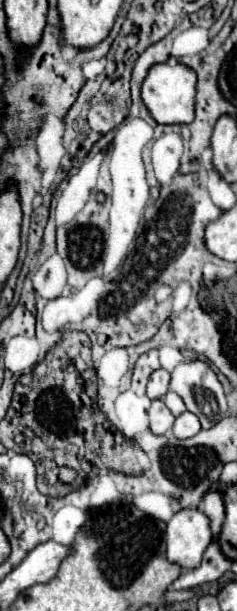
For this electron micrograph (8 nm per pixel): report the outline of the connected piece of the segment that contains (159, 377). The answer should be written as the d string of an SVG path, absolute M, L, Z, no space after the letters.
M162 368L154 370L148 380L148 398L162 398L168 392L168 384L170 384L170 374Z

